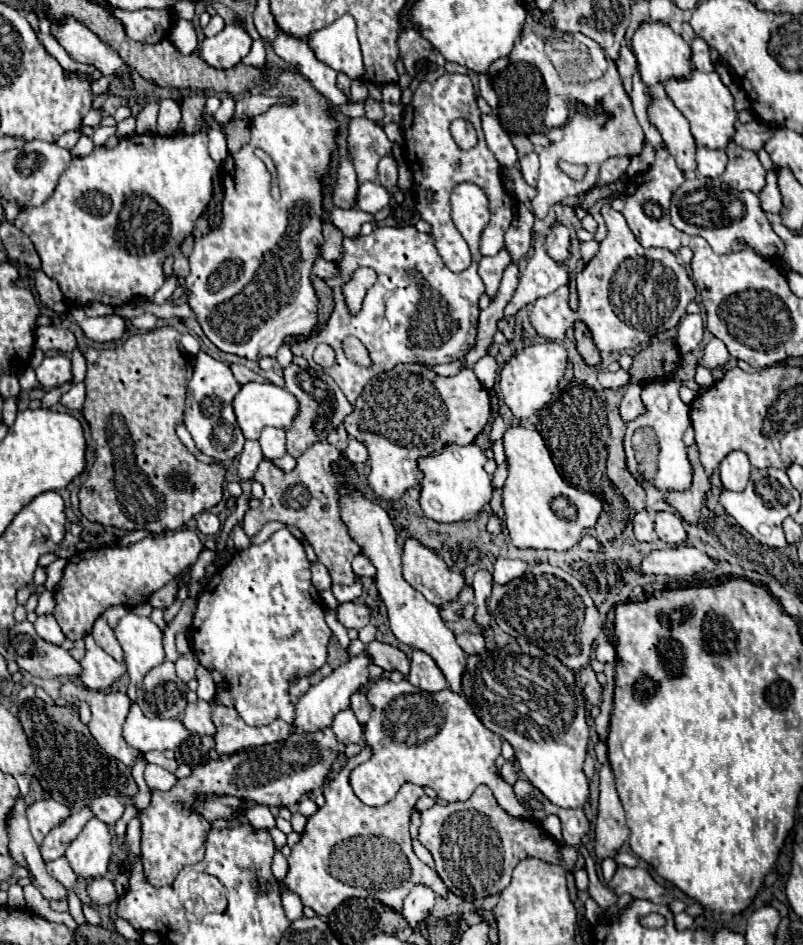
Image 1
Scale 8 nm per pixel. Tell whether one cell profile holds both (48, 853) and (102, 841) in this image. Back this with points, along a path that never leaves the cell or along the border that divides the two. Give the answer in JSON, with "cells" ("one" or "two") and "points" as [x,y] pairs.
{"cells":"two","points":[[63,857],[68,846],[84,829],[86,822],[95,817]]}

